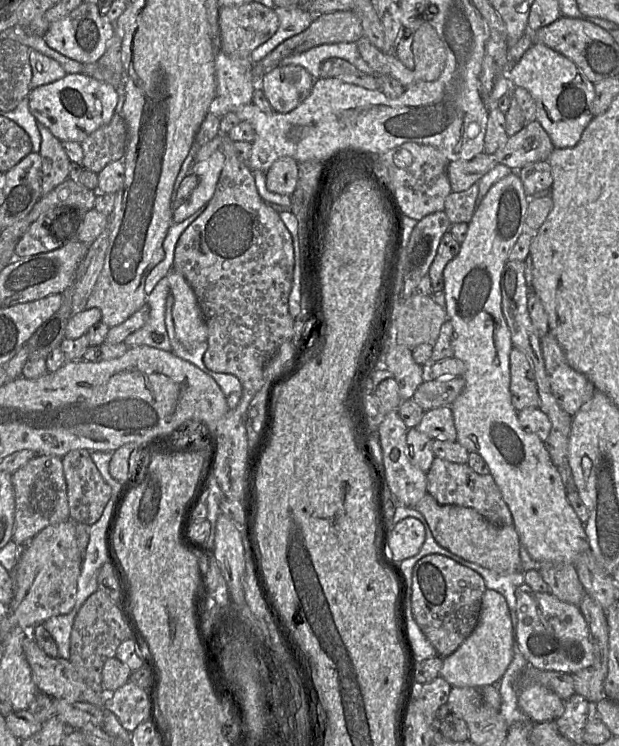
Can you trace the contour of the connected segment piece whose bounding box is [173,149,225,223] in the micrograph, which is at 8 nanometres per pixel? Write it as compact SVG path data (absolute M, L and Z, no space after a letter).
M216 149L207 159L192 164L191 173L195 174L198 177L198 185L193 190L190 197L174 211L174 223L182 222L201 207L206 207L206 205L214 195L224 163L224 154L221 152L221 150Z

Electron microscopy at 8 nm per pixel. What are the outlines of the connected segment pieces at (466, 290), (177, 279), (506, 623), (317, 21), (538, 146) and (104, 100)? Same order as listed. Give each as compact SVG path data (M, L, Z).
M512 172L495 183L475 209L460 251L444 268L446 313L453 326L454 357L466 365L465 387L452 403L457 441L469 452L478 453L487 463L512 514L514 527L531 558L537 562L574 564L577 556L590 549L584 524L567 499L561 476L553 464L545 443L534 433L526 432L518 420L510 392L509 356L513 348L511 333L502 311L501 276L509 254L525 229L529 197L525 194L518 172Z
M173 268L167 278L174 297L172 316L176 336L187 350L193 350L200 343L207 342L208 328L204 316L187 280Z
M486 589L475 629L456 651L443 658L440 676L452 687L482 688L497 685L512 661L514 642L511 614L506 599L499 592Z
M351 10L336 11L314 16L311 24L303 32L292 36L278 45L272 52L265 56L261 61L253 64L252 75L256 84L263 75L270 70L281 66L281 61L289 56L303 53L319 45L357 42L363 36L363 28L359 18Z
M537 120L526 123L506 144L496 151L498 164L519 171L529 163L546 160L554 150L552 141Z
M83 73L66 74L59 80L31 89L29 109L37 122L45 125L61 142L81 143L91 133L110 122L116 113L119 95L112 85Z

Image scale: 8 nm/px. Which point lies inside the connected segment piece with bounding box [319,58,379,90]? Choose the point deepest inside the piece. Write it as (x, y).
(341, 69)

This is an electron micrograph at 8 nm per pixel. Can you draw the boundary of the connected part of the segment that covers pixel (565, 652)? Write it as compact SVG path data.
M525 583L517 587L515 595L518 621L516 643L529 666L540 670L573 674L594 665L594 644L586 619L578 606L561 601L550 592L541 593L534 591Z

